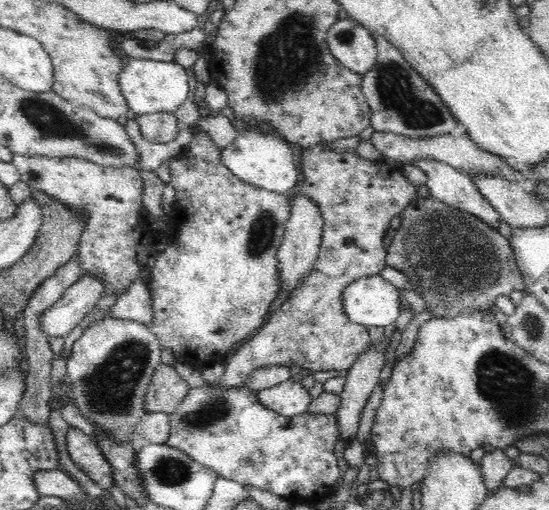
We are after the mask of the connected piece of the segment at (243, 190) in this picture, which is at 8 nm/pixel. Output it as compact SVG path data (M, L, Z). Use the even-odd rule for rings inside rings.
M191 125L190 129L194 134L193 140L180 152L181 156L169 164L169 183L176 190L177 210L181 213L174 223L173 231L168 234L168 245L155 259L155 264L150 272L149 291L151 291L151 301L153 301L153 320L151 320L151 324L145 325L157 335L161 349L169 348L179 361L187 361L201 369L212 361L225 360L226 357L234 353L244 341L252 337L262 327L273 309L274 303L278 299L277 290L279 290L277 254L285 234L285 223L290 215L290 199L285 198L281 193L265 190L239 179L222 164L221 147L217 147L217 144L213 143L211 137L199 128L199 125Z

